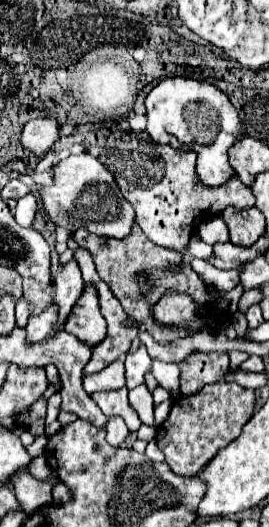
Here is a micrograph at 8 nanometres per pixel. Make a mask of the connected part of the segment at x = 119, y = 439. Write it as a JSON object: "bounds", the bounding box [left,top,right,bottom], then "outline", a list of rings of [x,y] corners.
{"bounds":[107,417,129,447],"outline":[[[111,417],[107,423],[107,443],[113,447],[121,447],[125,437],[129,435],[127,425],[123,423],[121,417]]]}

